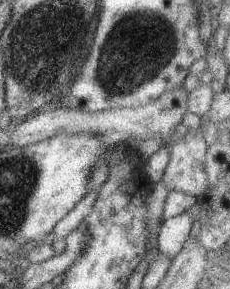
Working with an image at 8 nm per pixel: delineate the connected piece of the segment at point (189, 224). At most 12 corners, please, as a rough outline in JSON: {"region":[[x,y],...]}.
{"region":[[185,212],[163,219],[158,253],[167,259],[194,234],[197,219]]}

